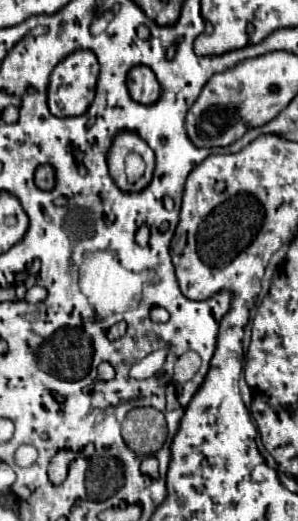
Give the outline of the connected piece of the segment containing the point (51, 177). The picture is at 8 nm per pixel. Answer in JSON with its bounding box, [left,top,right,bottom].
[36,164,56,190]

